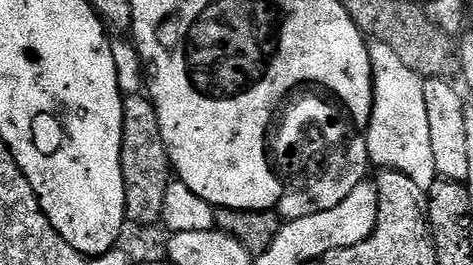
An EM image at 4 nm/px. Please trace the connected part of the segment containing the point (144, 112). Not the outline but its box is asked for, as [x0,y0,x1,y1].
[122,96,172,225]

